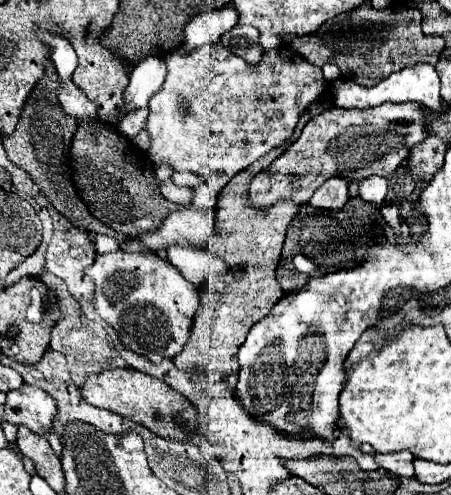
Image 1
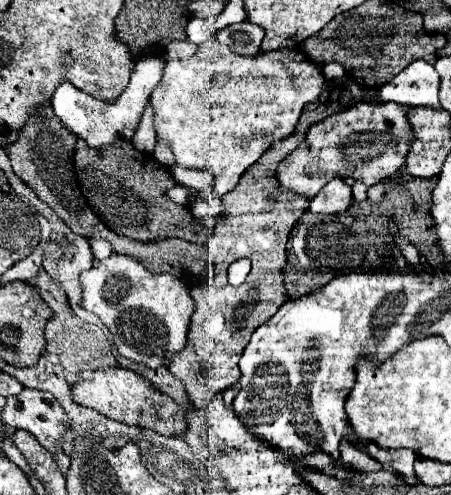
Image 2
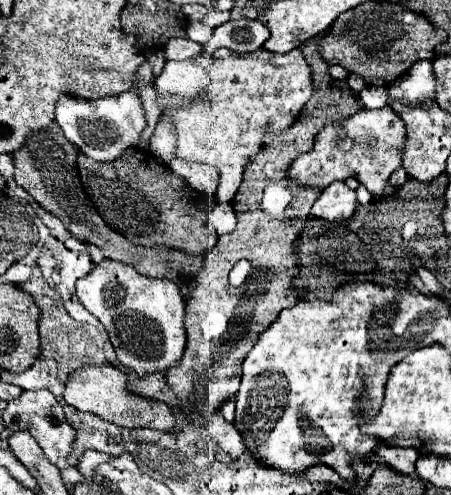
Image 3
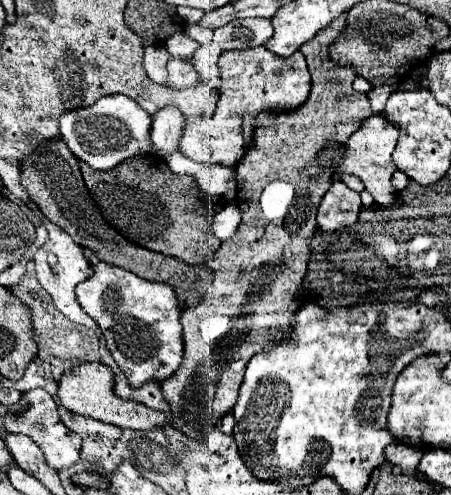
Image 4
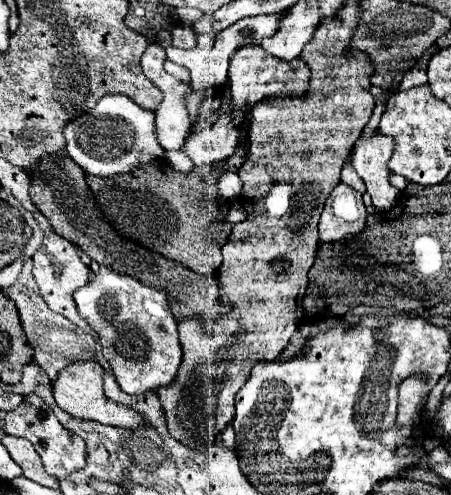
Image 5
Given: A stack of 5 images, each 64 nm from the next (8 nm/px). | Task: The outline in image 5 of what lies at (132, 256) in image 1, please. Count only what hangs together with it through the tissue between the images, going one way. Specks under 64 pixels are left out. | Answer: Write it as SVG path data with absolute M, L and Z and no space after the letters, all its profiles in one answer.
M100 266L94 278L74 292L74 300L80 316L98 332L102 352L124 392L142 394L174 380L182 362L182 346L166 290L156 290L128 274Z

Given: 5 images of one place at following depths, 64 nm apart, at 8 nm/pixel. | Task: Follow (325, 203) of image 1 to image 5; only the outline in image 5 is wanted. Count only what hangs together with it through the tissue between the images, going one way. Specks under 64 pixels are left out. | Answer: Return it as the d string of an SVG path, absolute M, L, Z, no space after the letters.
M338 184L326 198L320 214L320 240L334 242L358 234L366 224L366 214L362 194L346 184Z

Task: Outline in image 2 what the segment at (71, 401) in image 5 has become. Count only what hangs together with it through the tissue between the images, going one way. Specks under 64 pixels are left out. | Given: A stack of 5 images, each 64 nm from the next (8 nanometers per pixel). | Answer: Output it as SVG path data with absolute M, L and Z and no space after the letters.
M104 368L94 372L82 372L80 380L72 386L72 398L76 398L78 404L82 406L102 412L108 418L120 420L130 426L150 428L162 436L182 436L188 428L186 410L180 404L176 404L172 398L156 390L154 384L150 384L144 376L126 368Z

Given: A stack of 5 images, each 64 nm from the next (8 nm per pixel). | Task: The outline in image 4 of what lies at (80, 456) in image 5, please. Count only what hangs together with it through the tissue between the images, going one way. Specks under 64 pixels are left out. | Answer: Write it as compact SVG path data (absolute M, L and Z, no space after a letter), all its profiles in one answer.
M30 390L30 392L22 394L20 402L8 406L8 412L4 416L4 428L14 434L30 436L40 446L46 462L54 470L62 470L78 460L82 440L80 440L80 436L76 436L76 432L66 428L66 424L62 422L60 414L58 414L58 406L56 406L54 398L44 390Z

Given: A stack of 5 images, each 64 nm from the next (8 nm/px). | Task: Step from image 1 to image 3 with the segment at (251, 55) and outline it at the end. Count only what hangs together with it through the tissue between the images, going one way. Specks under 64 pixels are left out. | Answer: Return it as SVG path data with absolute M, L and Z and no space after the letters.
M230 20L214 30L212 40L204 46L202 52L212 52L212 48L226 46L234 52L248 54L262 48L264 40L268 40L268 28L258 20Z

